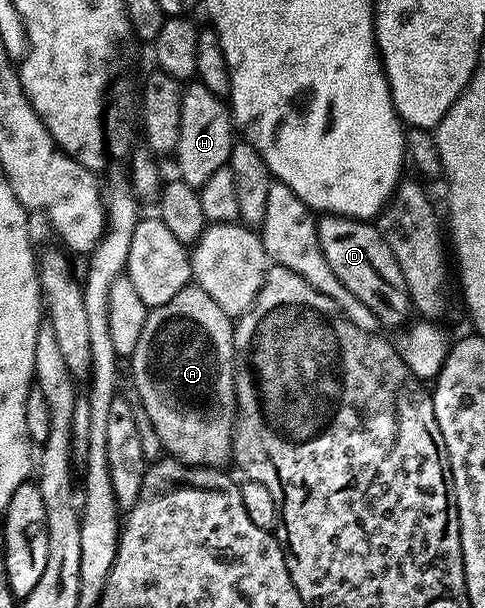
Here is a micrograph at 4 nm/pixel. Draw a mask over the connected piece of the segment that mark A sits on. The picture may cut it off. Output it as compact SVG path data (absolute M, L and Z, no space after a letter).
M197 284L185 286L180 292L176 292L176 296L172 296L172 300L168 300L168 304L160 304L147 313L144 332L140 332L136 352L129 355L128 362L130 362L131 372L134 373L132 387L139 394L139 400L142 402L144 411L148 412L148 417L152 420L153 427L156 428L163 451L177 462L183 462L185 466L225 467L227 465L225 462L229 463L234 453L234 427L238 405L234 395L236 355L234 352L234 322L231 315L226 314L224 308L220 308L220 304L216 304L216 300L212 300L212 296L208 296L208 292L204 292L204 288L200 288Z

